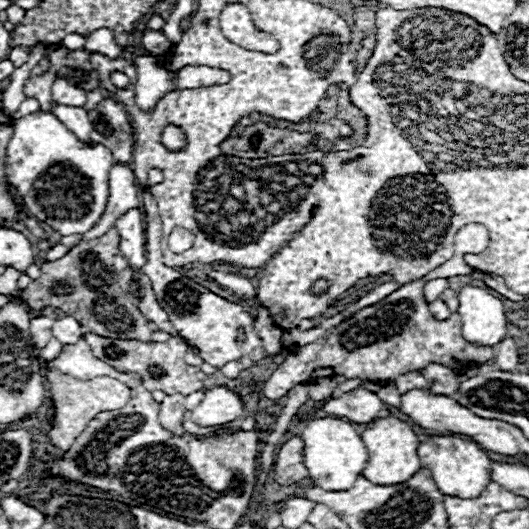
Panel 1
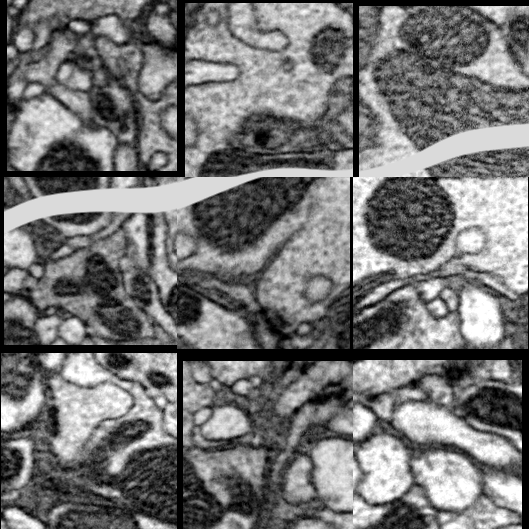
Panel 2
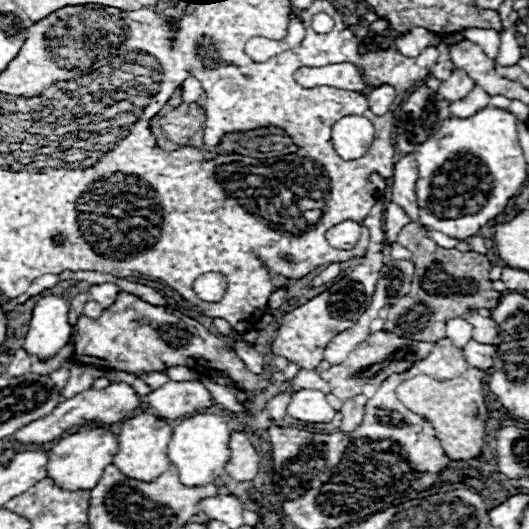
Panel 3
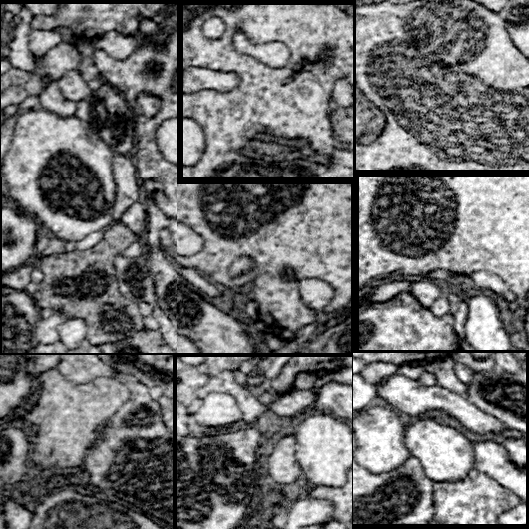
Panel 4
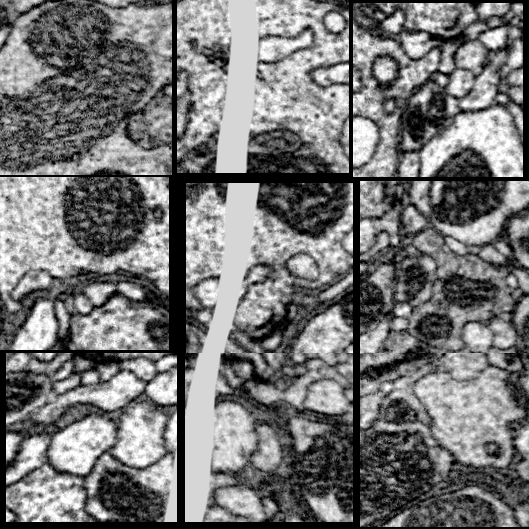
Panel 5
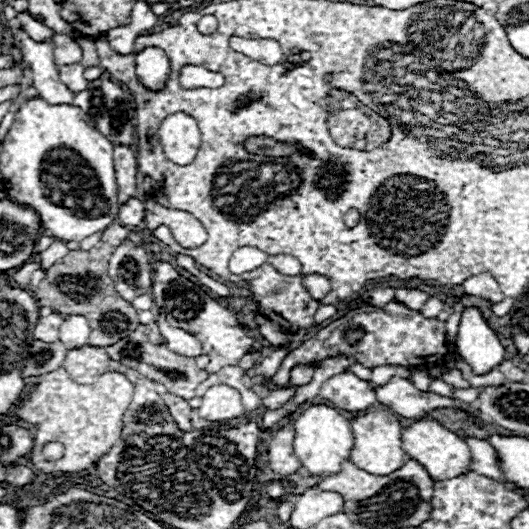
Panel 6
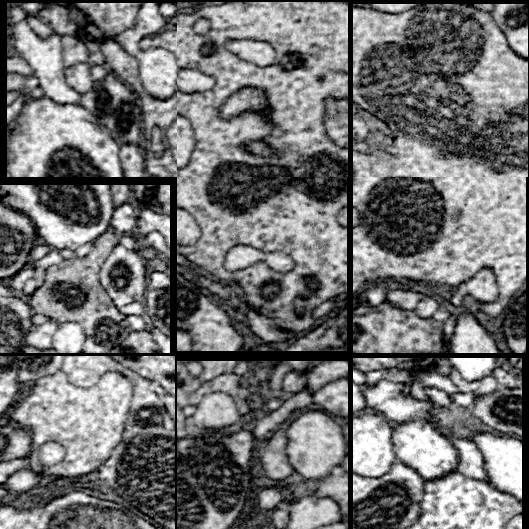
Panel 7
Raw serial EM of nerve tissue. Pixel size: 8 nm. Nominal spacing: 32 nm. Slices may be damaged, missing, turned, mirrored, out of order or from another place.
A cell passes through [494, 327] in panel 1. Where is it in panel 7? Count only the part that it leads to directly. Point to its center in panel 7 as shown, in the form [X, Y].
[474, 348]

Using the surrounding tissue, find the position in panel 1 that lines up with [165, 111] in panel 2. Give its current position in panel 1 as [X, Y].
[161, 125]

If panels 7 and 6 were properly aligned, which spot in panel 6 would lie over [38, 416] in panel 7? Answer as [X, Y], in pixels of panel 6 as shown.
[39, 414]

